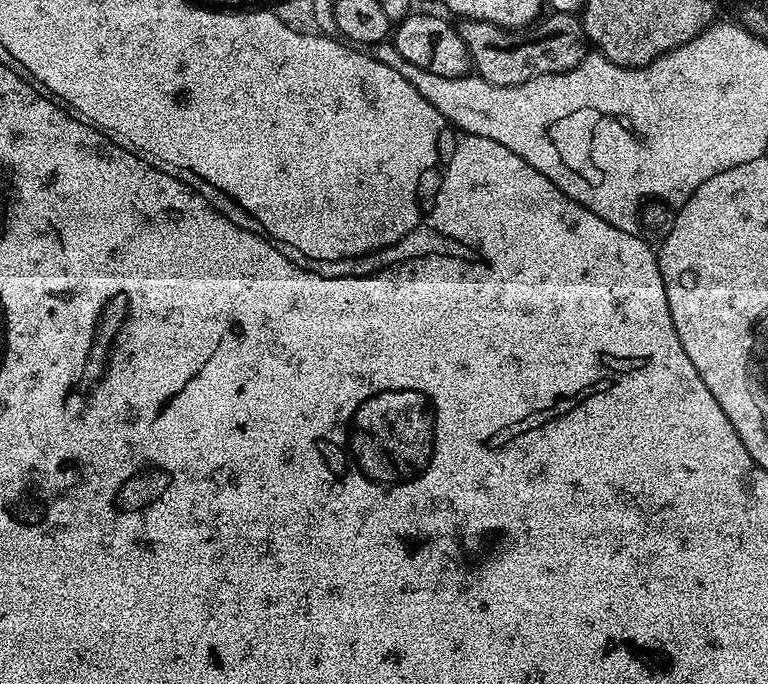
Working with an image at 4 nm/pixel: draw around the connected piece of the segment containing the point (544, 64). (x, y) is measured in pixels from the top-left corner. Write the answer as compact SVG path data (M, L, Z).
M571 12L546 16L527 28L503 28L485 20L461 19L458 31L462 42L466 42L475 75L498 86L514 86L542 74L574 70L590 52L581 17Z

